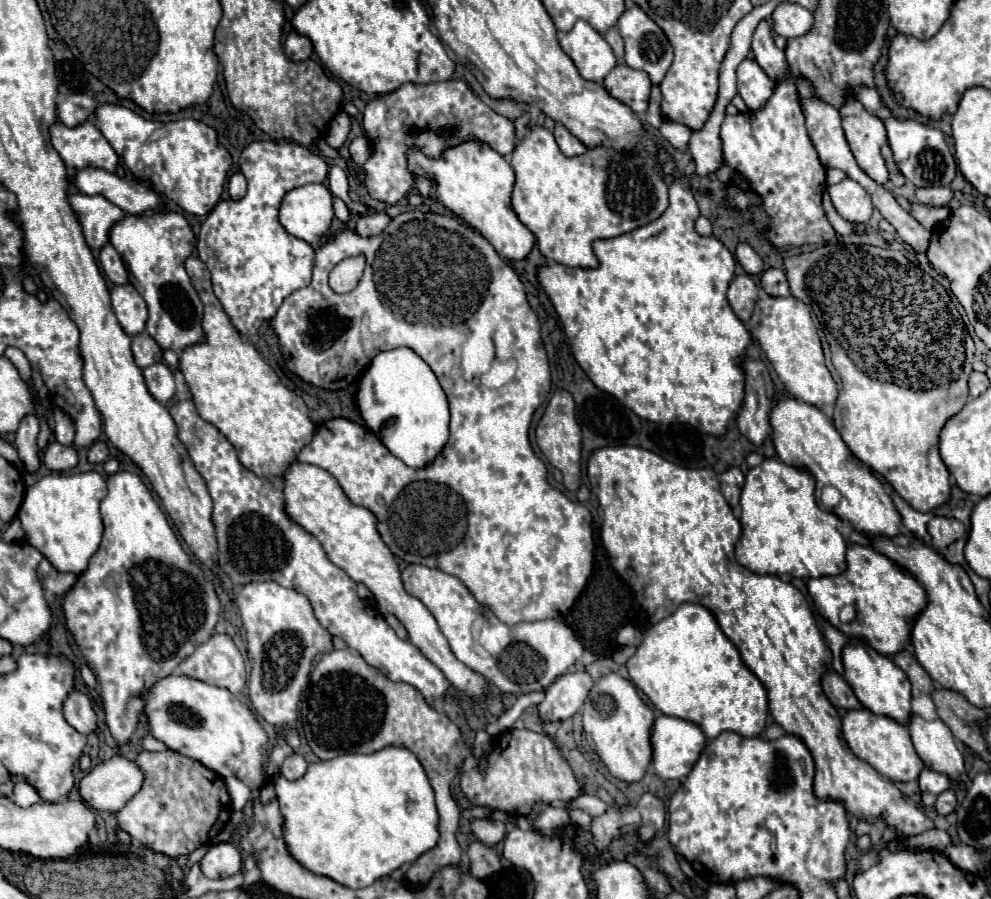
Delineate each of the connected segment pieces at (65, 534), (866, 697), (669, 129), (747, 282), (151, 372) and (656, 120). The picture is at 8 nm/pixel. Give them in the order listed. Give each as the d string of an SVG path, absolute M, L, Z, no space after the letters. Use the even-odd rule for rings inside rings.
M98 472L84 474L48 474L26 490L18 518L28 536L28 542L44 554L44 558L58 572L72 572L80 576L88 568L88 560L96 554L102 540L100 502L106 498L108 488Z
M858 640L858 642L852 642L848 648L844 648L842 662L844 662L844 678L848 680L848 684L852 684L852 690L864 708L872 710L874 714L888 716L902 726L910 724L912 720L910 690L912 688L906 674L890 658L878 654L874 648Z
M664 122L660 126L660 134L662 138L666 138L676 150L680 152L686 152L688 150L688 142L690 142L690 136L692 136L692 130L684 124L678 124L678 122Z
M740 274L730 282L728 288L728 302L734 310L734 314L746 322L752 314L752 308L758 300L758 288L754 284L754 280L748 274Z
M156 362L156 364L148 366L148 368L144 368L142 374L144 374L144 380L146 380L146 386L148 386L150 394L158 402L166 404L166 402L172 400L172 396L176 392L176 386L174 386L172 372L168 370L168 366L164 362Z
M652 86L650 106L646 110L646 122L650 126L660 126L662 124L662 114L660 114L660 88L658 86Z

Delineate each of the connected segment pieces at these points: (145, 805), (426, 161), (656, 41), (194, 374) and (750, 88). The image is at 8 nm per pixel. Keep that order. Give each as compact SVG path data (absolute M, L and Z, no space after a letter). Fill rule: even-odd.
M144 750L136 756L134 764L142 770L144 784L116 814L116 820L122 832L130 834L130 838L142 842L150 850L170 858L188 856L192 850L214 838L230 820L232 804L224 780L216 772L204 768L200 762L172 750L164 752ZM208 782L214 786L214 806L212 800L206 800L206 794L212 792L212 786Z
M468 138L458 146L446 148L440 158L430 158L420 148L408 148L406 158L408 172L412 174L420 196L430 196L450 208L456 216L464 218L496 248L500 256L508 260L522 260L528 256L534 246L534 234L512 212L510 194L514 186L514 170L504 156L488 144Z
M638 6L626 10L620 16L618 30L620 30L620 36L624 38L624 44L626 44L626 54L624 54L626 64L636 70L644 70L650 76L652 84L660 84L666 70L672 64L672 46L670 46L668 38L664 36L664 32Z
M188 256L186 272L204 304L202 332L206 342L184 348L178 362L192 392L196 412L226 436L226 440L236 448L238 460L248 470L262 478L280 478L286 466L296 460L298 452L310 444L314 436L314 424L308 416L308 408L298 394L278 380L276 372L262 360L256 348L242 342L212 292L208 266L200 258Z
M746 58L738 66L736 76L738 76L738 94L746 102L748 110L762 108L764 102L772 96L774 82L760 68L760 64L754 58Z

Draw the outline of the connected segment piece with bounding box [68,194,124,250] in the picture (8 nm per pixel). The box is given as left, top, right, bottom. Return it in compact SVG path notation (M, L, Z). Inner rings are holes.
M70 194L68 202L82 226L86 244L92 250L100 250L104 244L108 244L108 232L118 220L122 220L124 212L102 196Z

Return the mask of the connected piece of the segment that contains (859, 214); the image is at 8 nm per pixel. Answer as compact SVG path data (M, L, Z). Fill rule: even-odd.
M844 178L840 184L828 186L828 194L832 198L836 212L844 220L852 224L864 224L870 220L874 206L870 202L870 196L858 182Z

